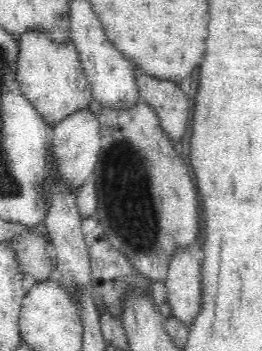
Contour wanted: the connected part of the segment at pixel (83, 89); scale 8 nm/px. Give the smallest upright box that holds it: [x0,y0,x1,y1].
[16,30,92,130]

